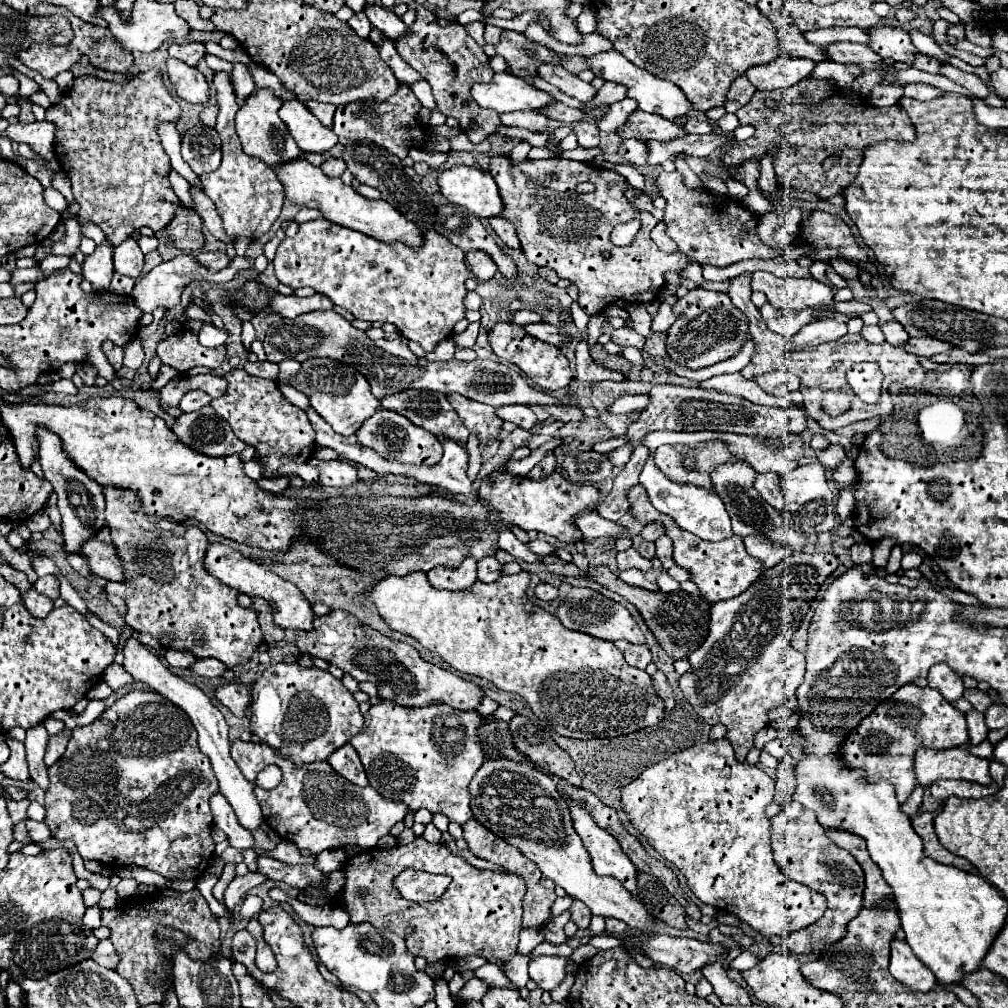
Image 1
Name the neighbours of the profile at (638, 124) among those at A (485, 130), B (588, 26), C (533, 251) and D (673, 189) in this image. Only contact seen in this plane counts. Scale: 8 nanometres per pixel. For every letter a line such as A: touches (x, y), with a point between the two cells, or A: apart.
A: apart
B: apart
C: apart
D: apart

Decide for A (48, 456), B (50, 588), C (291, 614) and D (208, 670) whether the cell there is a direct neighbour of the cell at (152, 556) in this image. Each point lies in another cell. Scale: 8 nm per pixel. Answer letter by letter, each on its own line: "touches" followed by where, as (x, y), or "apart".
A: touches (105, 506)
B: apart
C: touches (214, 575)
D: touches (216, 659)

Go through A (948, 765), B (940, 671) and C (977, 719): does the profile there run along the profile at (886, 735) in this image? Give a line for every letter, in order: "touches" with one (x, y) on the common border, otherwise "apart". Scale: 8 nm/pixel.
A: touches (927, 748)
B: touches (939, 692)
C: touches (966, 728)

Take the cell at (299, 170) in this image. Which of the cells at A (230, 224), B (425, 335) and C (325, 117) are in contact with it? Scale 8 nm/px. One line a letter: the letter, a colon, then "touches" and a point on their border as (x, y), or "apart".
A: touches (280, 183)
B: touches (373, 237)
C: apart

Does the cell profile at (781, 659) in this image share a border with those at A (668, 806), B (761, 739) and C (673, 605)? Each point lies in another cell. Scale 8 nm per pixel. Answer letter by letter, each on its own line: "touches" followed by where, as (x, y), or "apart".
A: touches (733, 750)
B: touches (756, 732)
C: touches (706, 634)

